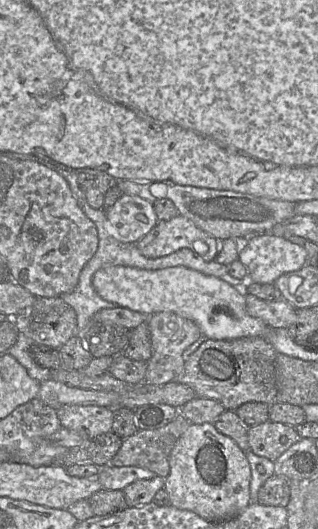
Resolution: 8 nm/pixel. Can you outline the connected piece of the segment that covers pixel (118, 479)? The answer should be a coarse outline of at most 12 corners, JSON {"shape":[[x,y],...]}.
{"shape":[[136,466],[98,467],[102,489],[123,491],[137,480],[157,476]]}

